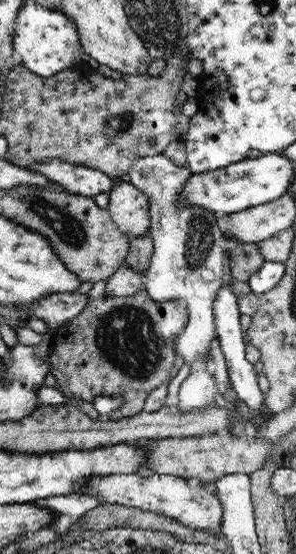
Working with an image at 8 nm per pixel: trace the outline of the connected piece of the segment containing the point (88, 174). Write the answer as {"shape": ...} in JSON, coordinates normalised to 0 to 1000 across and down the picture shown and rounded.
{"shape":[[[139,291],[135,296],[98,298],[88,305],[98,310],[128,310],[203,332],[236,350],[311,357],[338,347],[372,350],[389,336],[382,319],[361,318],[351,310],[280,298],[250,298],[233,291]]]}

